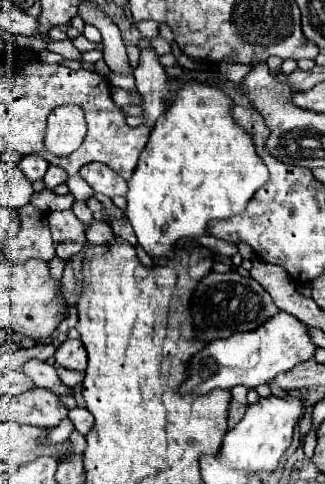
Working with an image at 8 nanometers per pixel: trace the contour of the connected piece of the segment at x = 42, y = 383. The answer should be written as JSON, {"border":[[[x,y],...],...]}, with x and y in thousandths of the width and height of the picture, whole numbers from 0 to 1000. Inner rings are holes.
{"border":[[[89,742],[77,754],[71,754],[71,767],[108,787],[114,800],[138,800],[138,804],[157,804],[169,808],[175,816],[218,816],[225,808],[212,800],[194,800],[194,791],[182,787],[175,779],[175,767],[163,754],[138,750],[138,746],[120,746],[120,742]]]}

